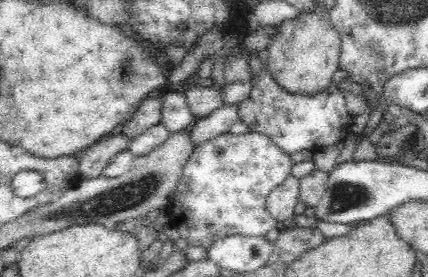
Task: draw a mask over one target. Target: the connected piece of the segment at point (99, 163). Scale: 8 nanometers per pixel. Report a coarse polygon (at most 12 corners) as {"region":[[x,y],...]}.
{"region":[[109,134],[75,155],[83,179],[103,176],[103,168],[130,140]]}

